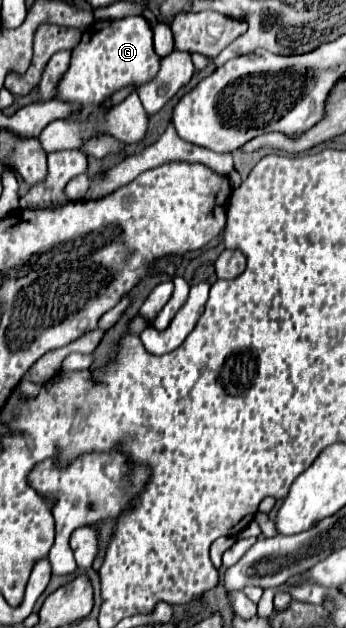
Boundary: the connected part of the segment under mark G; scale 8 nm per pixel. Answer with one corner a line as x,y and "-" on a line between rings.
129,16
109,22
95,22
75,46
69,70
61,76
57,86
57,100
75,102
81,106
79,112
71,114
71,120
103,118
111,108
103,106
115,92
125,86
139,90
143,84
153,80
159,72
161,58
153,48
153,30
143,16

